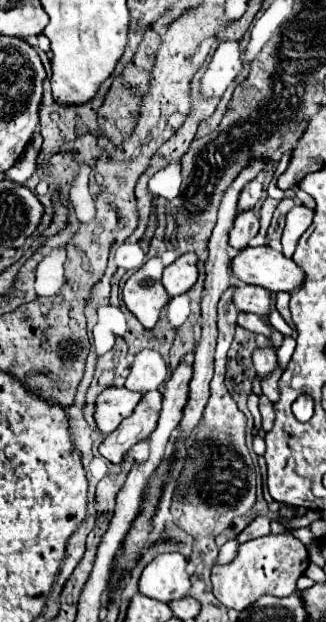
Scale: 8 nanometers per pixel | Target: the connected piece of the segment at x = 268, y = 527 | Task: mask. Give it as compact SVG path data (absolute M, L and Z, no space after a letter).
M262 515L262 517L256 517L236 539L238 539L238 543L246 543L250 539L264 537L264 535L270 535L270 533L286 533L286 525Z

